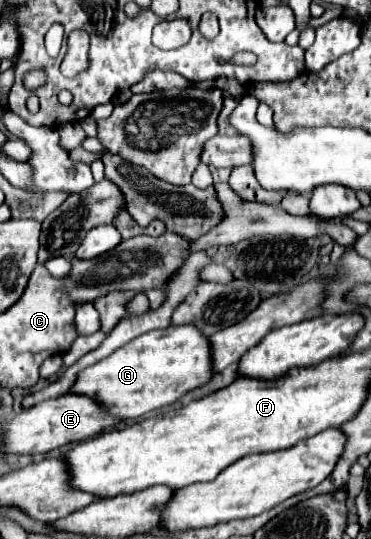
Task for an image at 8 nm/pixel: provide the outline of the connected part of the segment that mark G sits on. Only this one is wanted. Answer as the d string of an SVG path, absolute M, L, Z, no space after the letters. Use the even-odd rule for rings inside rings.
M187 324L153 330L131 340L109 358L85 368L71 392L97 398L105 402L109 414L135 420L151 410L175 404L183 394L209 382L215 376L211 356L211 342L197 326Z

